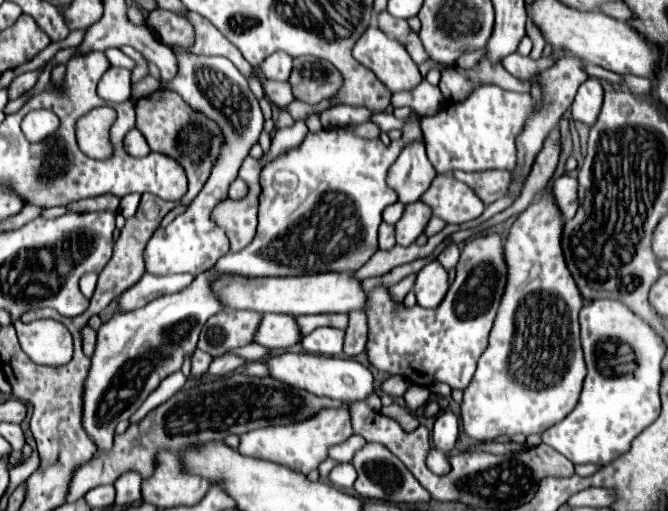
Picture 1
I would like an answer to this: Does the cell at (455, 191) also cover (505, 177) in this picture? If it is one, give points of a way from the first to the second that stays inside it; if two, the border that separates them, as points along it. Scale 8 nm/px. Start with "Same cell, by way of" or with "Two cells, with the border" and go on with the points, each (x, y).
Two cells, with the border (452, 173), (457, 180), (465, 182), (479, 196), (486, 207)

